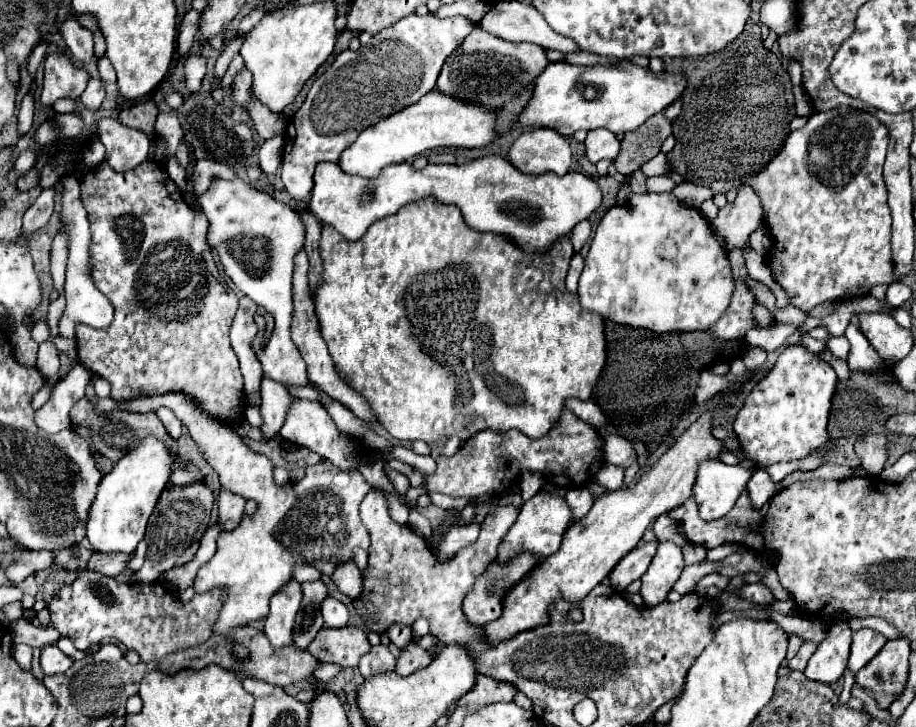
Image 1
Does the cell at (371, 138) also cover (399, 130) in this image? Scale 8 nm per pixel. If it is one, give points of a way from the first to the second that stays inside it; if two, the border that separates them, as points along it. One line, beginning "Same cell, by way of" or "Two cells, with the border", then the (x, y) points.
Same cell, by way of (385, 138)

